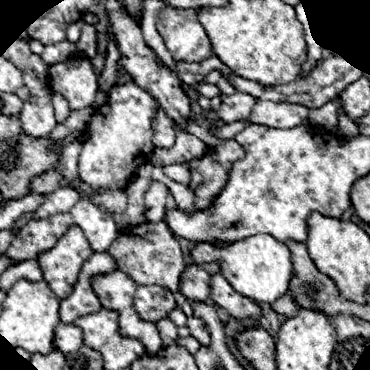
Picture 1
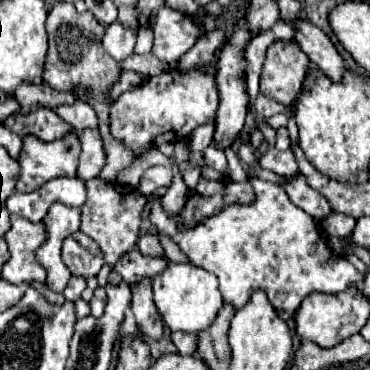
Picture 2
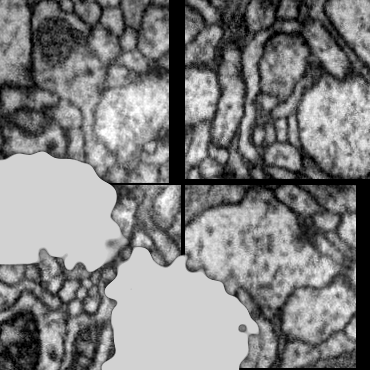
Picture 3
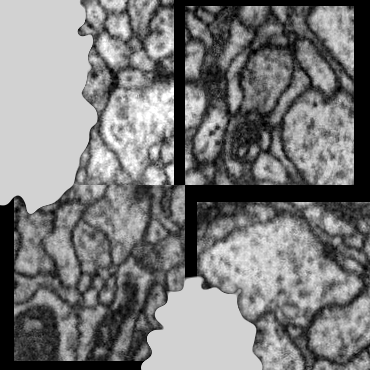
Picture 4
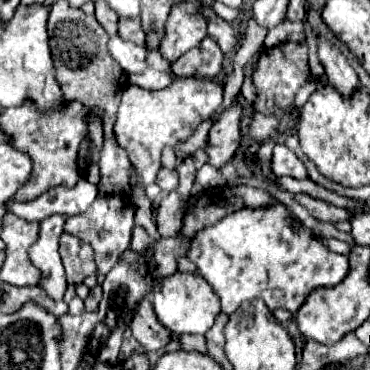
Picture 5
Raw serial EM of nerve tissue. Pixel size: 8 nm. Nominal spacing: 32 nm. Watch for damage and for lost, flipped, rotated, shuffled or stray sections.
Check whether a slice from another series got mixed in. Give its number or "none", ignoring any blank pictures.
none

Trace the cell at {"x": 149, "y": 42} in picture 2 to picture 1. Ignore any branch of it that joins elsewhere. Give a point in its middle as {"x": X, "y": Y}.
{"x": 61, "y": 105}

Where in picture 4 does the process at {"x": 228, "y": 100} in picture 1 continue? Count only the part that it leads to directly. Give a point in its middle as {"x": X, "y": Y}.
{"x": 267, "y": 167}

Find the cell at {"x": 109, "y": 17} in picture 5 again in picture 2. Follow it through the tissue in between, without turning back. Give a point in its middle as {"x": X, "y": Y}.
{"x": 104, "y": 9}

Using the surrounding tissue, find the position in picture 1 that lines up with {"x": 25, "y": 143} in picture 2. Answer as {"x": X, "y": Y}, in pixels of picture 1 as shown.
{"x": 37, "y": 258}

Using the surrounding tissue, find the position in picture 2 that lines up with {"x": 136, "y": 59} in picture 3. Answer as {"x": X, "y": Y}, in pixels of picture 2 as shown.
{"x": 153, "y": 62}

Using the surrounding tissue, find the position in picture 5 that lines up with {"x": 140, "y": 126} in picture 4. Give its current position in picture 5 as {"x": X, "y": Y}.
{"x": 152, "y": 126}

